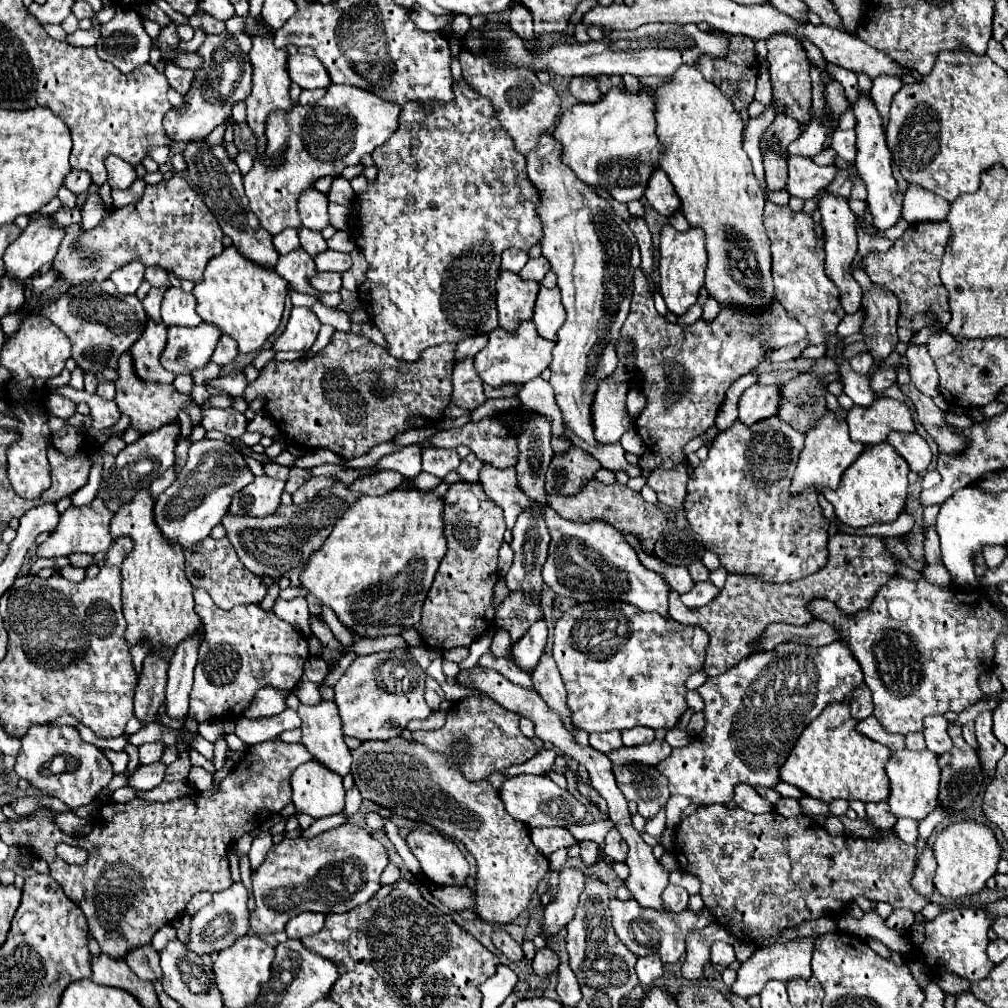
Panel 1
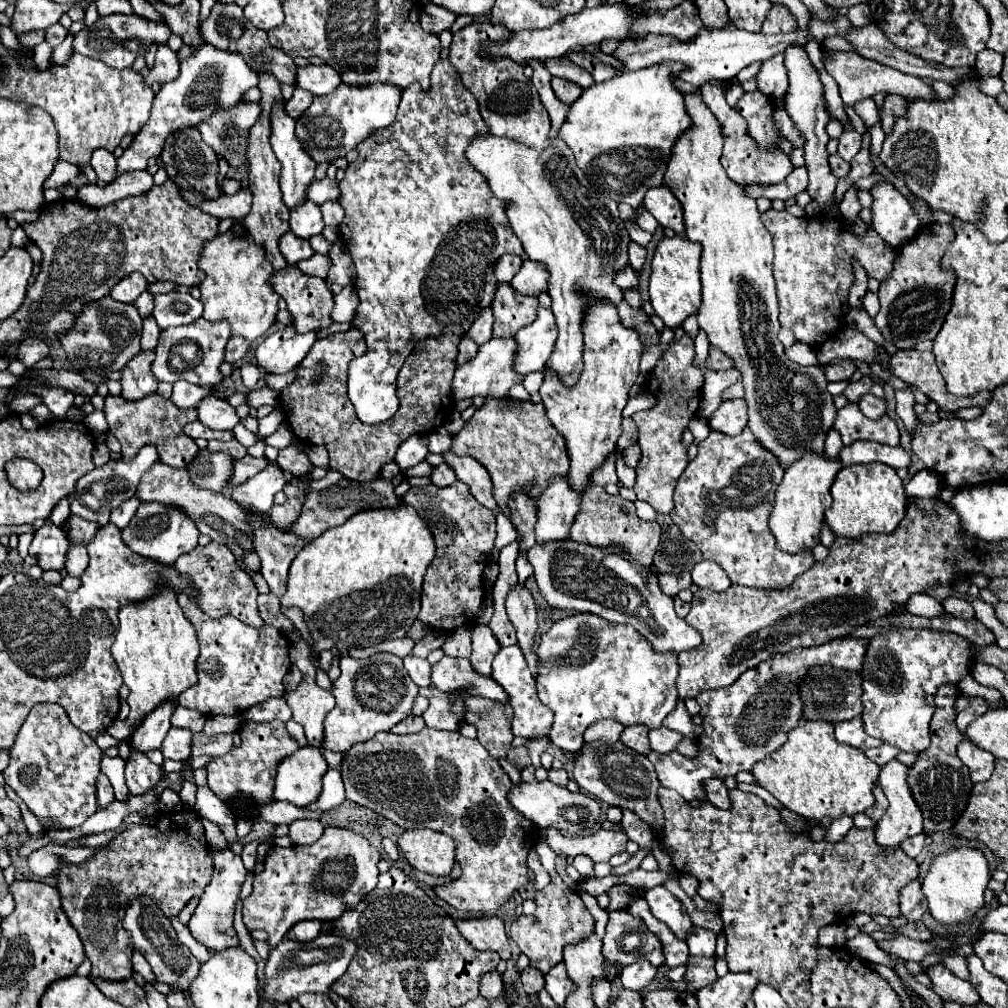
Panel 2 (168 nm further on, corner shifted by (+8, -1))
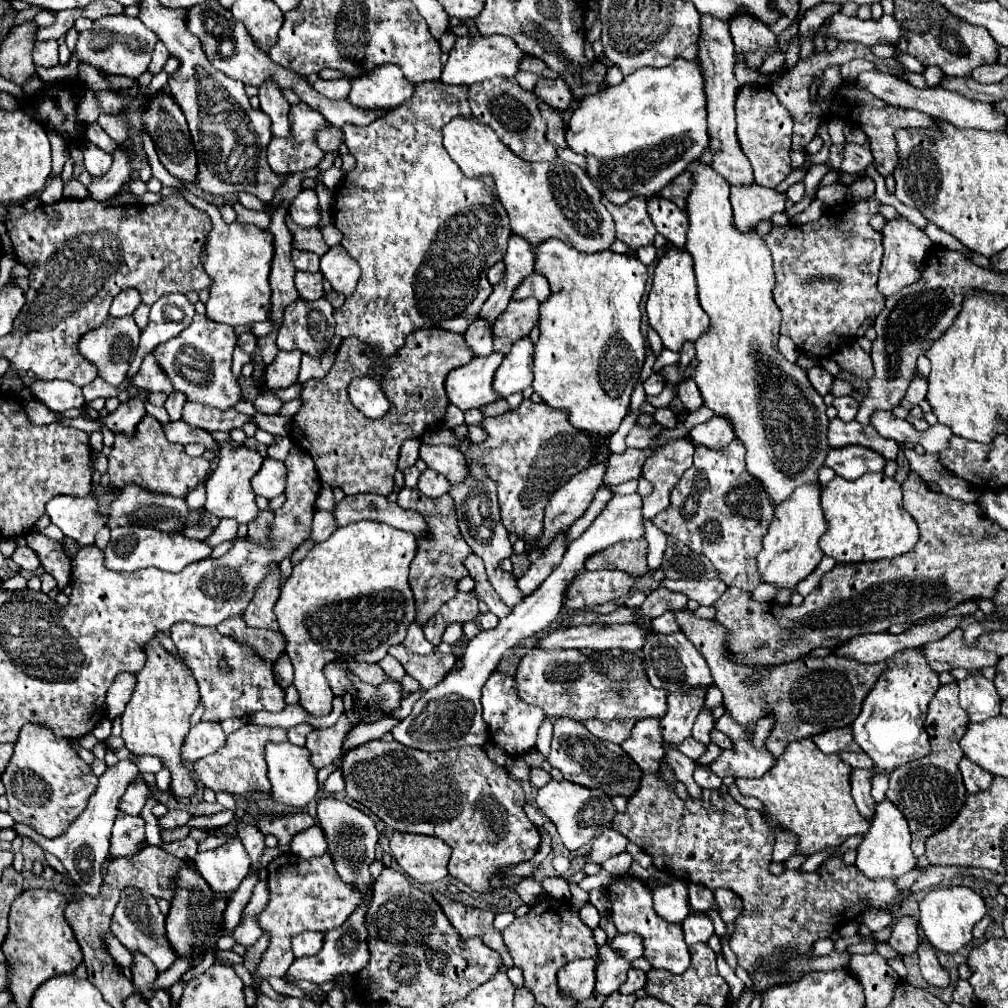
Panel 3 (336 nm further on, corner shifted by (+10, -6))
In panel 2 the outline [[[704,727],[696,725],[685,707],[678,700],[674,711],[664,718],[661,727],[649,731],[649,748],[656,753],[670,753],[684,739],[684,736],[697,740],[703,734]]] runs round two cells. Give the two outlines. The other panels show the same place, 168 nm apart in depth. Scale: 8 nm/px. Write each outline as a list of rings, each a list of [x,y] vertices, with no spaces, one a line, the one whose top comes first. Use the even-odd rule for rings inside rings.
[[[678,700],[674,711],[664,718],[662,726],[694,740],[700,738],[704,731],[704,727],[694,723],[692,716],[686,710],[685,702],[680,700]]]
[[[658,727],[649,731],[649,748],[656,753],[670,753],[676,750],[676,746],[684,739],[685,735],[667,729],[667,727]]]

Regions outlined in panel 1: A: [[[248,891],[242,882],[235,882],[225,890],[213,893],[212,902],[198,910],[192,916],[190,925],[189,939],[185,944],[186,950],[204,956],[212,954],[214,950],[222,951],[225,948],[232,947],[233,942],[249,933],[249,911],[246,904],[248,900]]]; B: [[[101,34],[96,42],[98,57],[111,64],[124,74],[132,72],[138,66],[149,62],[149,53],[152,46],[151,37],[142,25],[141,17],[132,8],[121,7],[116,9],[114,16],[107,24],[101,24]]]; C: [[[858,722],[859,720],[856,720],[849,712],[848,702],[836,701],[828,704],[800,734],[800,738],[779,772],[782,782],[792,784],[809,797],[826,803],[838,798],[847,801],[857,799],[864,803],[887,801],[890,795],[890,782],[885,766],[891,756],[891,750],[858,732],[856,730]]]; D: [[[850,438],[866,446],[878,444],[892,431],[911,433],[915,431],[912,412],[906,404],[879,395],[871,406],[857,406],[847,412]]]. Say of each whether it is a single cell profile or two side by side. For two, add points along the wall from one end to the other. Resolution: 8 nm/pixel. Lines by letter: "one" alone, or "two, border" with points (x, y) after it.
A: one
B: one
C: one
D: one

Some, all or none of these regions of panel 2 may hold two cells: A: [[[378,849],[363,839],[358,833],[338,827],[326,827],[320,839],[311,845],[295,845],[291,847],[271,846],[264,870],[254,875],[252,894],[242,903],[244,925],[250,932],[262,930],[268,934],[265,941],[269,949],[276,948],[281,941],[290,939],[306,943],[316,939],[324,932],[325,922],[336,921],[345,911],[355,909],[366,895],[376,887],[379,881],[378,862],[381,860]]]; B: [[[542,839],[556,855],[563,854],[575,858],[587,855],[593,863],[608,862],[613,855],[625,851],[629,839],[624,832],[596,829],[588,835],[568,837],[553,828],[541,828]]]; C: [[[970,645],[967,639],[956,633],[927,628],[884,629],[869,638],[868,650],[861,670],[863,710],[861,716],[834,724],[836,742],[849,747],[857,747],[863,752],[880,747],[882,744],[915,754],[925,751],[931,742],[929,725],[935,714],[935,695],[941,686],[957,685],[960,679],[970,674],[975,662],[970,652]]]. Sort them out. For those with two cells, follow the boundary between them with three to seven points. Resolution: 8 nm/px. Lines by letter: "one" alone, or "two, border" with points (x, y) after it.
A: two, border (323, 923), (317, 919), (301, 920), (286, 934), (287, 937)
B: one
C: two, border (861, 716), (863, 729), (871, 737), (878, 738), (883, 743)

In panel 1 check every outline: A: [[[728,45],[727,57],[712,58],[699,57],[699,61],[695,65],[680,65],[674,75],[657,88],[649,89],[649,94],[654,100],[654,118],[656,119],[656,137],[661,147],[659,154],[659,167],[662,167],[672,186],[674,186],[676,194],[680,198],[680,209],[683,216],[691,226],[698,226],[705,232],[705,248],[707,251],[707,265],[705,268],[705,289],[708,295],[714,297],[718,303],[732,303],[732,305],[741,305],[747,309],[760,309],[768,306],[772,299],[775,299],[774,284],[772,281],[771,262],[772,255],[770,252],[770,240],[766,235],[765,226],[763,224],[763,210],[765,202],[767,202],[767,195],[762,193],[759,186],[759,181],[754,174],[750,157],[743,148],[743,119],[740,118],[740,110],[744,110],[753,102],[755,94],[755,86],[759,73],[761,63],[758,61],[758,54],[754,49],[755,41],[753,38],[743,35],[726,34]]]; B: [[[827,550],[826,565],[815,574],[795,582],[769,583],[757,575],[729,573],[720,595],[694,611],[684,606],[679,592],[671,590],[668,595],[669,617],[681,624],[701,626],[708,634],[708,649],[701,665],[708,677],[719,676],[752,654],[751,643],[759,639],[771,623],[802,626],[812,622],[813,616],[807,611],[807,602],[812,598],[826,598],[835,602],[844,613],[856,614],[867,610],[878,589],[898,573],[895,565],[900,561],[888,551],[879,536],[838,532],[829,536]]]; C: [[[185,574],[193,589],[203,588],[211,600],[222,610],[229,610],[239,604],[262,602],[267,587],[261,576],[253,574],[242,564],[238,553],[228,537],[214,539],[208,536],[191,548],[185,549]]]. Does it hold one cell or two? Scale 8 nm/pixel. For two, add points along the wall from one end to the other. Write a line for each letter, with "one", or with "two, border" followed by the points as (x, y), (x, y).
A: two, border (695, 65), (720, 90), (733, 109), (739, 113)
B: one
C: one

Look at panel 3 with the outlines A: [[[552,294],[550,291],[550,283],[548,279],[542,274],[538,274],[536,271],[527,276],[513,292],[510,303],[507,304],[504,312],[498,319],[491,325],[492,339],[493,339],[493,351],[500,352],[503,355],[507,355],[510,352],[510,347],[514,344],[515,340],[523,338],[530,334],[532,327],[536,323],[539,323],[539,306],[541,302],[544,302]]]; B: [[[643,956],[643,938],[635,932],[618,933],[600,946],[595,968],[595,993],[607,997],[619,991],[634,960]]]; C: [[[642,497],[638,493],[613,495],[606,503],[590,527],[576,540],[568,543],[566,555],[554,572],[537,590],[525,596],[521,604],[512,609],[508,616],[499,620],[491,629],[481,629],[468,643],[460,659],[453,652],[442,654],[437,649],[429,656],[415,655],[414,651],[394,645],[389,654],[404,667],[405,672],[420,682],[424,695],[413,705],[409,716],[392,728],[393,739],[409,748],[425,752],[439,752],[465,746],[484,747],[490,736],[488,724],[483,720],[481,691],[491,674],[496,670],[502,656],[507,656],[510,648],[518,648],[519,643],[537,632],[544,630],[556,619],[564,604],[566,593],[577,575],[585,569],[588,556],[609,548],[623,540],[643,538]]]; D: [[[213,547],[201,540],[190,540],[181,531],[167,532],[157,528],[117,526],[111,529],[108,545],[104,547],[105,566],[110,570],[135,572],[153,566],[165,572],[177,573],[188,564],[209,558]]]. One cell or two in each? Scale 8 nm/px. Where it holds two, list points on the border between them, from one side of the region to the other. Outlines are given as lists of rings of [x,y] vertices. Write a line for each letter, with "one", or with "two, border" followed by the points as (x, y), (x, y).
A: two, border (512, 299), (524, 299), (532, 296), (540, 302)
B: one
C: two, border (456, 658), (448, 674), (439, 683), (425, 690)
D: one

